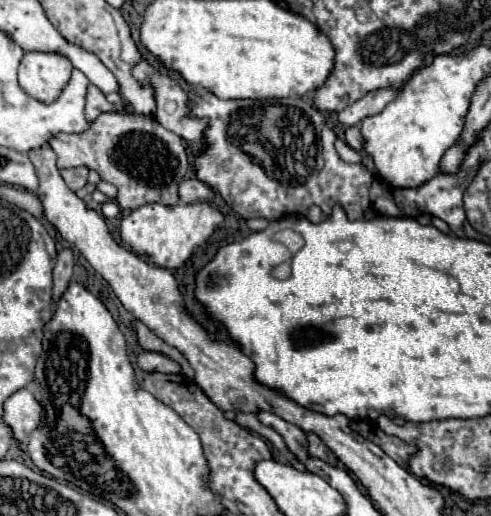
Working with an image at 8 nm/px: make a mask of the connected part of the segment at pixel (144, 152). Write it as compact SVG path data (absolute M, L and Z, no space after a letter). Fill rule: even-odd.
M106 112L96 118L96 122L82 134L56 134L50 142L50 148L56 154L56 166L62 168L76 168L86 166L94 168L102 180L114 184L118 188L118 206L122 210L134 210L150 202L158 204L178 204L178 186L188 172L188 152L178 138L178 134L166 130L154 116L138 116L138 114L120 114L120 112Z

